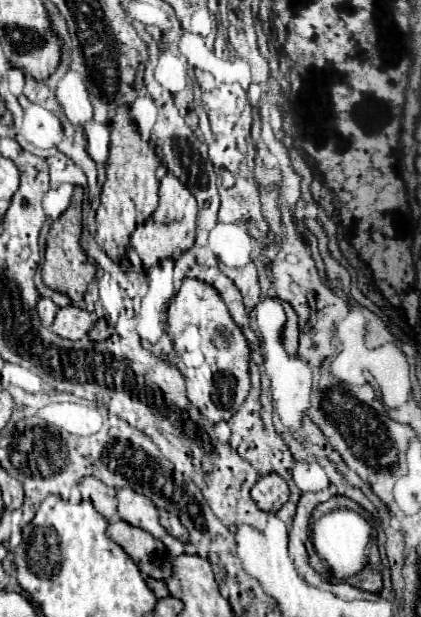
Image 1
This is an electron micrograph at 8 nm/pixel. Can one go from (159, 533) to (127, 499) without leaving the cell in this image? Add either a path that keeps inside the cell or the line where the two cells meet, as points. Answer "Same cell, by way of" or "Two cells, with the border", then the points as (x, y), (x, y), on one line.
Same cell, by way of (145, 516), (127, 507)

